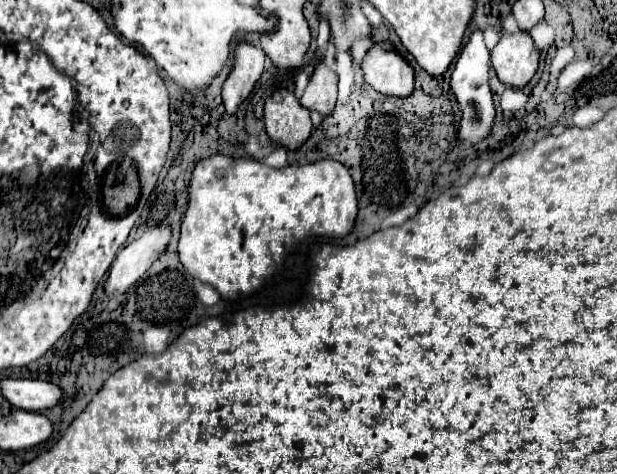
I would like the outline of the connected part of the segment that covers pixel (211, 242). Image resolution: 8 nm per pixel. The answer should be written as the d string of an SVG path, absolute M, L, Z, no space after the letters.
M210 155L208 159L198 161L198 165L192 171L192 179L190 179L190 185L188 185L188 205L186 205L186 213L184 213L182 225L180 225L178 255L180 255L180 261L188 269L190 275L200 279L202 283L210 283L224 299L238 299L238 297L250 295L252 291L258 291L268 277L272 277L274 273L282 271L286 255L292 253L292 249L300 241L304 241L308 237L346 237L352 231L356 213L358 213L358 203L356 203L354 183L352 183L352 177L350 177L348 169L340 161L320 159L320 161L314 161L314 163L308 163L308 165L286 165L280 171L280 169L268 167L266 163L254 161L254 159L244 159L244 157L234 159L234 157L228 157L228 155Z

